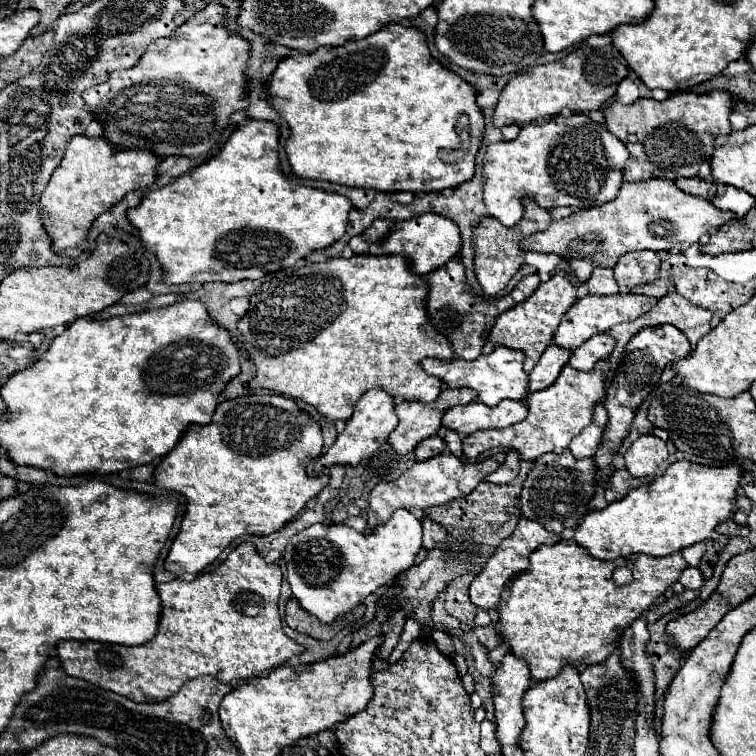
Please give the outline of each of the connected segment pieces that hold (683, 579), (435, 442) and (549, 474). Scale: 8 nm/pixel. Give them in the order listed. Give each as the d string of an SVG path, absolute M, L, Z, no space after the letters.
M685 568L679 576L679 582L685 586L685 588L693 588L693 590L699 590L701 584L703 584L703 578L701 578L701 572L699 568Z
M431 436L431 438L425 438L421 444L417 444L417 448L413 452L415 452L417 460L423 462L423 460L429 460L429 458L445 452L445 448L447 446L445 446L445 442L439 436Z
M569 448L561 454L543 454L533 462L533 468L523 484L521 512L555 534L561 534L569 528L577 528L583 516L589 512L589 502L597 492L595 476L597 464L593 458L577 460L569 452Z

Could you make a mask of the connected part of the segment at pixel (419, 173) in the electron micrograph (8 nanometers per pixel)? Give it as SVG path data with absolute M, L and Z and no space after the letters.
M387 24L385 28L377 30L375 34L367 36L367 38L363 38L363 40L351 40L351 42L347 42L347 44L343 44L343 46L337 46L337 48L335 48L335 46L321 46L321 48L317 48L313 54L291 54L291 56L287 56L287 58L283 58L283 60L279 62L279 66L275 68L275 72L273 72L273 76L271 76L271 82L269 82L269 104L271 104L271 108L275 108L275 110L283 116L283 120L285 120L285 122L289 124L289 128L291 128L291 136L289 136L289 140L287 140L287 144L285 144L285 152L287 152L289 164L291 164L291 168L293 168L293 174L295 174L297 178L327 180L327 182L335 182L335 184L343 184L343 186L357 186L357 188L373 188L373 190L377 190L377 192L403 192L403 190L405 190L405 192L413 192L413 194L417 194L417 192L441 192L441 190L445 190L445 188L455 188L457 184L471 180L473 174L475 174L475 154L477 154L477 150L479 150L479 146L481 146L483 130L485 130L483 116L481 116L479 108L475 106L475 96L477 96L477 92L471 88L471 84L467 84L467 82L465 82L463 78L459 78L455 72L443 68L435 58L431 58L423 32L417 30L417 28L413 28L413 26L405 28L403 24Z

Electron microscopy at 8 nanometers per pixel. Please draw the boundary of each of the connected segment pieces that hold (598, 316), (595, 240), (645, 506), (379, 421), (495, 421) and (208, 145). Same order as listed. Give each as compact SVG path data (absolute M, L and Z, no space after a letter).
M615 294L615 296L585 296L585 298L579 298L565 314L563 314L563 320L553 336L553 344L565 348L565 350L573 350L573 348L579 348L587 338L591 338L593 334L599 334L599 332L607 332L611 330L615 324L619 322L629 322L629 320L635 320L639 318L641 314L649 312L653 306L657 304L655 298L649 298L649 296L637 296L637 294Z
M651 178L645 182L623 182L615 200L611 200L603 206L589 208L589 210L579 210L559 222L551 222L547 230L531 234L525 240L521 240L519 248L527 250L527 252L557 254L557 256L565 258L571 264L571 270L575 272L577 280L585 282L589 278L589 274L593 272L593 268L597 268L597 266L613 268L617 258L627 252L633 252L633 250L679 250L679 252L683 252L691 244L699 242L705 234L715 232L719 226L723 226L735 218L737 218L735 214L717 210L705 198L697 198L697 196L681 192L673 180Z
M677 460L661 478L631 490L625 498L611 502L603 510L589 512L573 538L581 548L589 550L591 556L601 560L615 560L639 552L669 556L711 538L717 524L733 518L739 480L739 466L711 468Z
M377 390L377 392L367 392L361 396L361 400L357 402L355 406L355 412L351 416L351 420L347 420L345 428L341 430L341 434L337 436L335 444L321 456L317 458L317 470L321 472L323 468L329 468L329 466L357 466L361 464L361 460L373 456L373 452L387 442L389 434L395 430L397 426L397 416L393 412L395 408L395 400L391 396L387 396L383 390Z
M503 400L495 408L489 408L481 402L471 402L465 406L453 406L445 410L441 424L449 430L467 436L477 430L487 428L505 428L525 420L527 406L519 400Z
M209 4L207 8L191 16L185 24L181 24L177 32L173 32L173 36L149 44L139 64L127 70L115 70L107 82L83 92L85 104L93 112L95 120L103 126L103 138L113 148L147 148L159 158L195 158L207 154L213 146L219 144L221 134L229 124L229 116L237 110L245 110L249 104L245 94L249 44L239 36L231 36L223 28L223 12L223 6Z

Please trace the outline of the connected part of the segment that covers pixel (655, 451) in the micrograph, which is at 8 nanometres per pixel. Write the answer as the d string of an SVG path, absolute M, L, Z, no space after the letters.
M645 434L631 444L629 452L625 452L625 468L635 478L647 478L657 472L667 456L667 444L653 434Z

